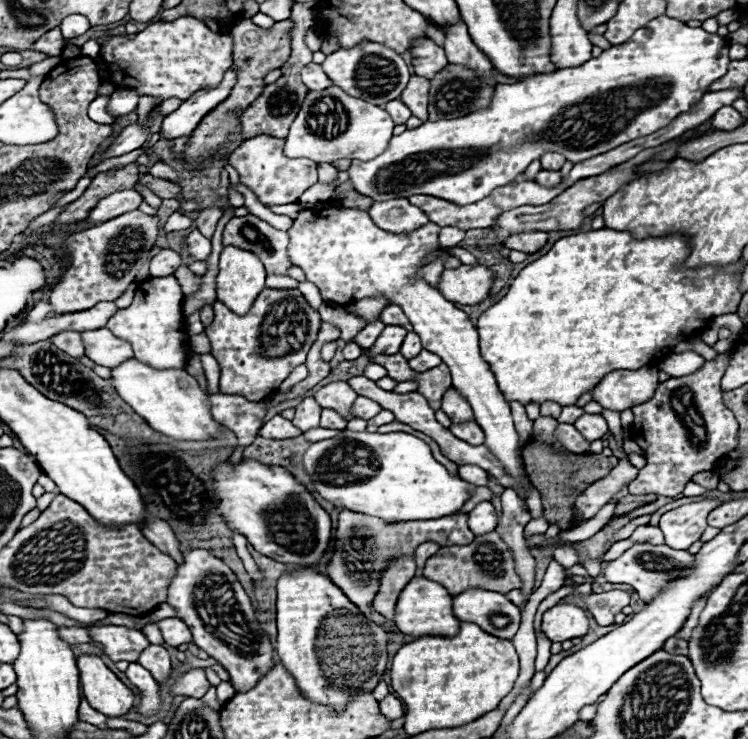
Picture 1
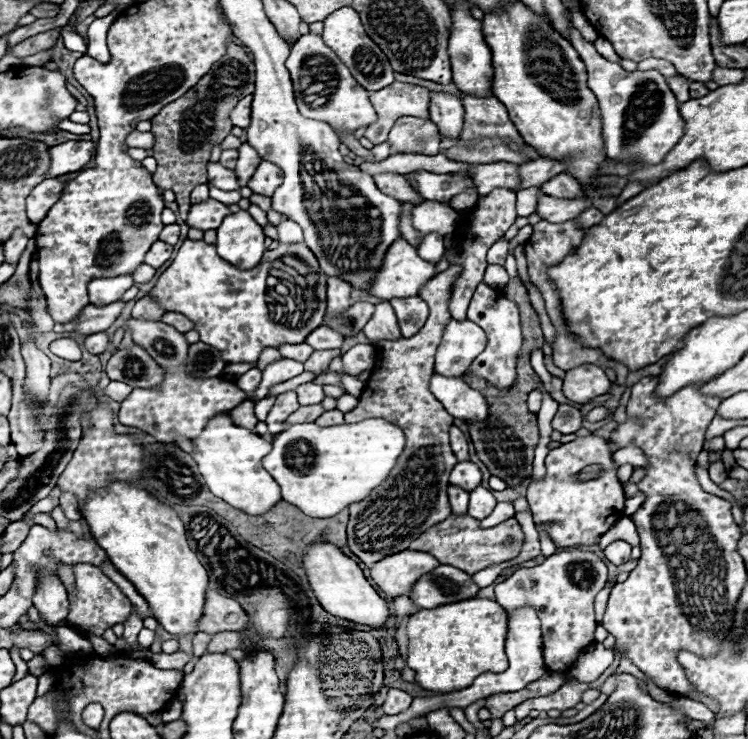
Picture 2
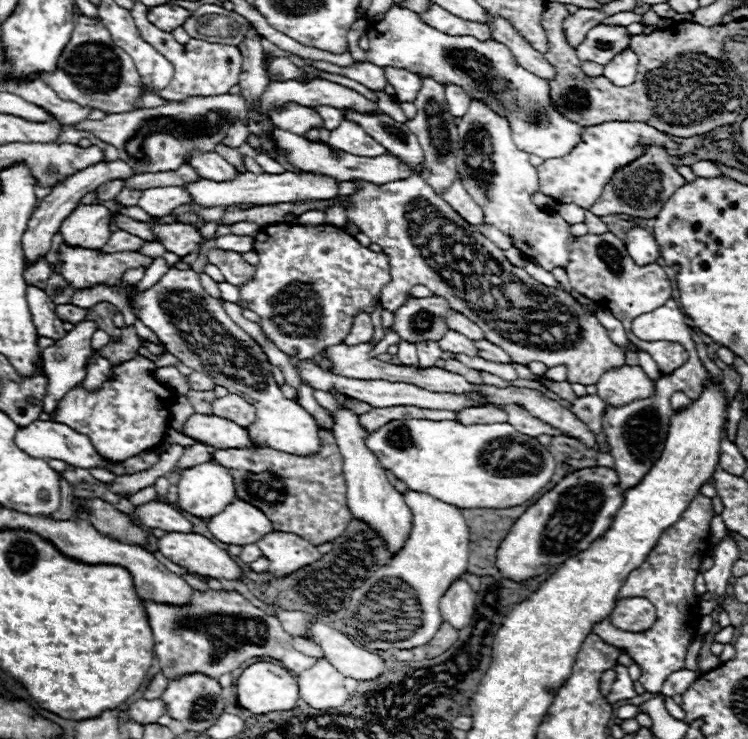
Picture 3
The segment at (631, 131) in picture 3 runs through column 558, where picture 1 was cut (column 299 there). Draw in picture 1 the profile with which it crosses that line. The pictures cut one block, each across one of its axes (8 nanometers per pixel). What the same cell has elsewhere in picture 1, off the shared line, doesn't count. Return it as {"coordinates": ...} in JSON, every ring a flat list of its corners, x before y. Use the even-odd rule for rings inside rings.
{"coordinates":[[254,136,250,140,244,140,230,156,228,164,238,170,240,182,248,186,256,198,264,206,282,206,282,204,294,204,300,200,300,196,318,182,316,174,316,162,308,158,288,158,284,156,284,140,272,138,272,136]]}

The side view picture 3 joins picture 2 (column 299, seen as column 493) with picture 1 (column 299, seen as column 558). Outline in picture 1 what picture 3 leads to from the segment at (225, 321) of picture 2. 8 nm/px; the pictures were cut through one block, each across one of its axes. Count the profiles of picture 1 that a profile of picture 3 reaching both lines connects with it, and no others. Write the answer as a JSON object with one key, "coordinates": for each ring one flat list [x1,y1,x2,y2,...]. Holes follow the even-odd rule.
{"coordinates":[[262,290,246,316,236,316,222,302,216,302,214,314,214,322,210,328,206,328,206,334,212,342,210,354,220,364,220,390,226,394,246,396,248,400,264,400,280,388,296,366,306,362,306,354,322,324,320,314,304,300,300,290],[268,334,272,334,276,340,288,342,290,352,276,358,260,356,260,338]]}

